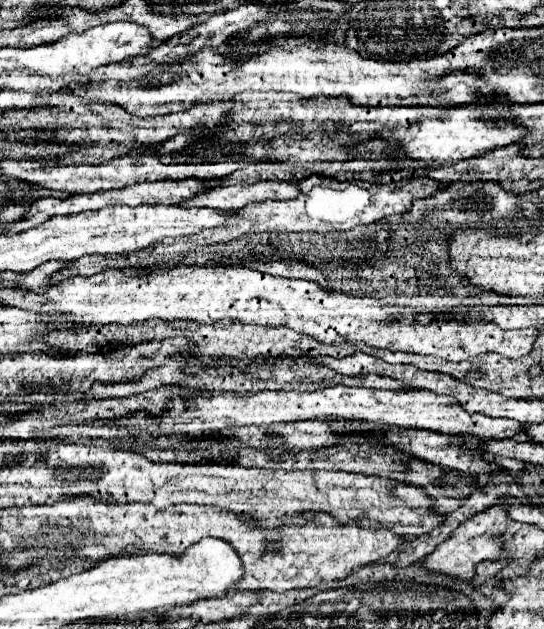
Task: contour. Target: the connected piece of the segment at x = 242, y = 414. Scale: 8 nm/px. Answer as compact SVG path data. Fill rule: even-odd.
M333 386L315 392L255 392L255 394L235 394L223 392L219 396L195 396L195 400L183 400L183 396L173 396L167 402L167 408L161 416L151 416L145 410L135 414L105 420L103 424L111 426L127 426L139 428L141 434L163 436L163 434L185 434L197 436L199 432L223 430L231 426L267 426L275 422L295 422L295 420L325 420L325 418L341 418L341 420L365 420L373 422L379 428L419 428L433 430L441 434L469 434L479 436L483 440L505 440L523 434L525 424L507 418L491 418L485 414L465 412L459 400L453 396L439 396L429 390L411 390L411 392L393 392L393 390L367 390L367 388L349 388L349 386Z

